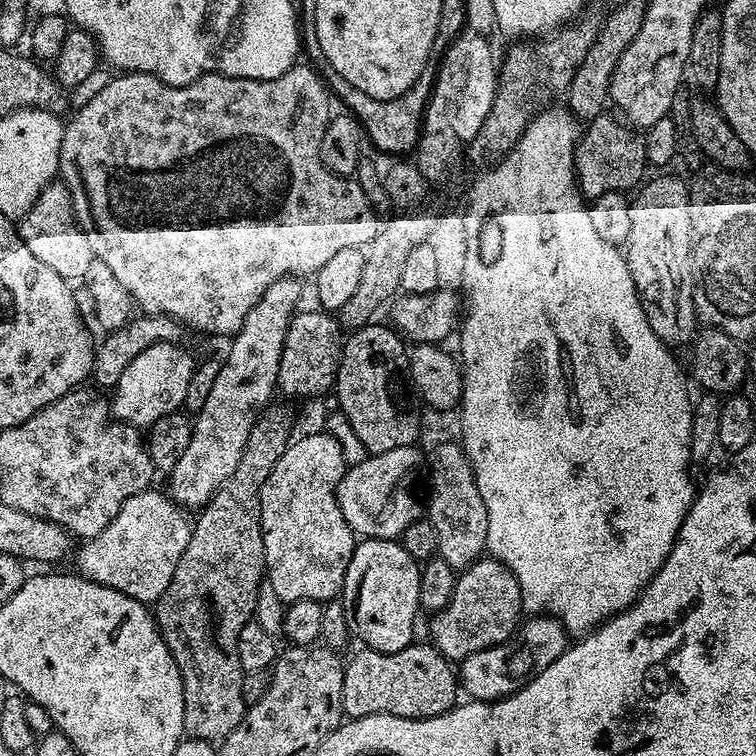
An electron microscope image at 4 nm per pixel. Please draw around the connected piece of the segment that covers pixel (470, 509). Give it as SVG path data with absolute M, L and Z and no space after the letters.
M449 440L431 451L430 456L430 494L428 496L428 508L426 504L426 518L434 526L437 555L450 564L451 568L461 572L481 559L487 549L486 531L487 515L486 504L478 491L476 473L472 468L468 456L463 447L455 441Z

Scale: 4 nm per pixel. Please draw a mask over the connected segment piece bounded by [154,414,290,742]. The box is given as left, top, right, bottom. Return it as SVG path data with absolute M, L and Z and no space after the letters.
M261 415L256 425L250 430L246 450L230 478L217 490L211 500L204 505L200 516L194 520L192 537L186 546L186 554L170 578L170 586L160 595L154 605L156 624L162 638L174 658L184 683L184 730L191 739L219 742L242 722L246 705L242 694L242 678L245 670L238 662L238 634L242 626L253 619L259 584L265 579L264 547L260 529L260 487L266 482L270 470L278 462L289 443L287 428L290 424L276 416Z

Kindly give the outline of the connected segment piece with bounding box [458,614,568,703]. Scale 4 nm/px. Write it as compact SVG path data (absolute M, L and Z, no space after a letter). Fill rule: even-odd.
M538 614L525 619L517 629L516 637L485 651L475 652L461 661L458 678L461 687L475 700L491 703L511 696L536 673L552 665L568 647L568 633L556 617ZM528 620L528 621L527 621ZM461 668L461 669L460 669Z

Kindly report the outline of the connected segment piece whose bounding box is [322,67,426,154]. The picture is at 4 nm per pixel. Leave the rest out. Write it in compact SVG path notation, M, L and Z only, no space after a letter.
M325 67L322 72L323 79L330 89L331 95L336 96L345 104L347 111L360 121L361 128L364 129L367 139L372 140L384 152L396 152L392 154L408 154L415 149L420 141L420 130L424 123L425 108L416 108L416 87L410 86L406 94L402 94L393 100L379 100L370 98L370 94L362 94L342 74L338 74L334 69Z

